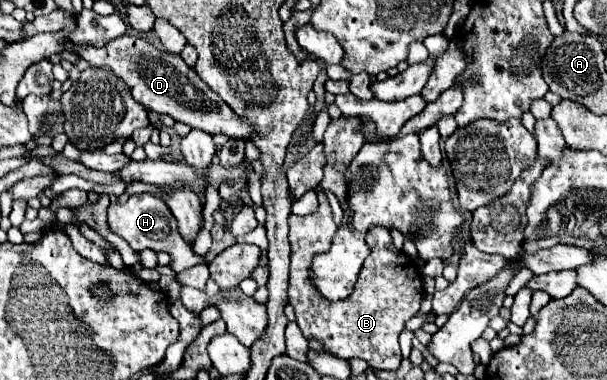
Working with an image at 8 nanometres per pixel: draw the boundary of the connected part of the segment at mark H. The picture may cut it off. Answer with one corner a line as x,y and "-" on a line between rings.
139,193
139,195
131,195
125,203
111,203
107,207
107,219
109,219
109,229
113,233
117,233
119,237
123,237
135,251
143,251
143,249
153,249
153,251
165,251
171,255
173,259
173,269
177,273
205,263
203,257
195,255
191,251
191,247
187,247
185,243
181,243
181,235
177,231
177,223
171,215
171,209
155,195
149,193

